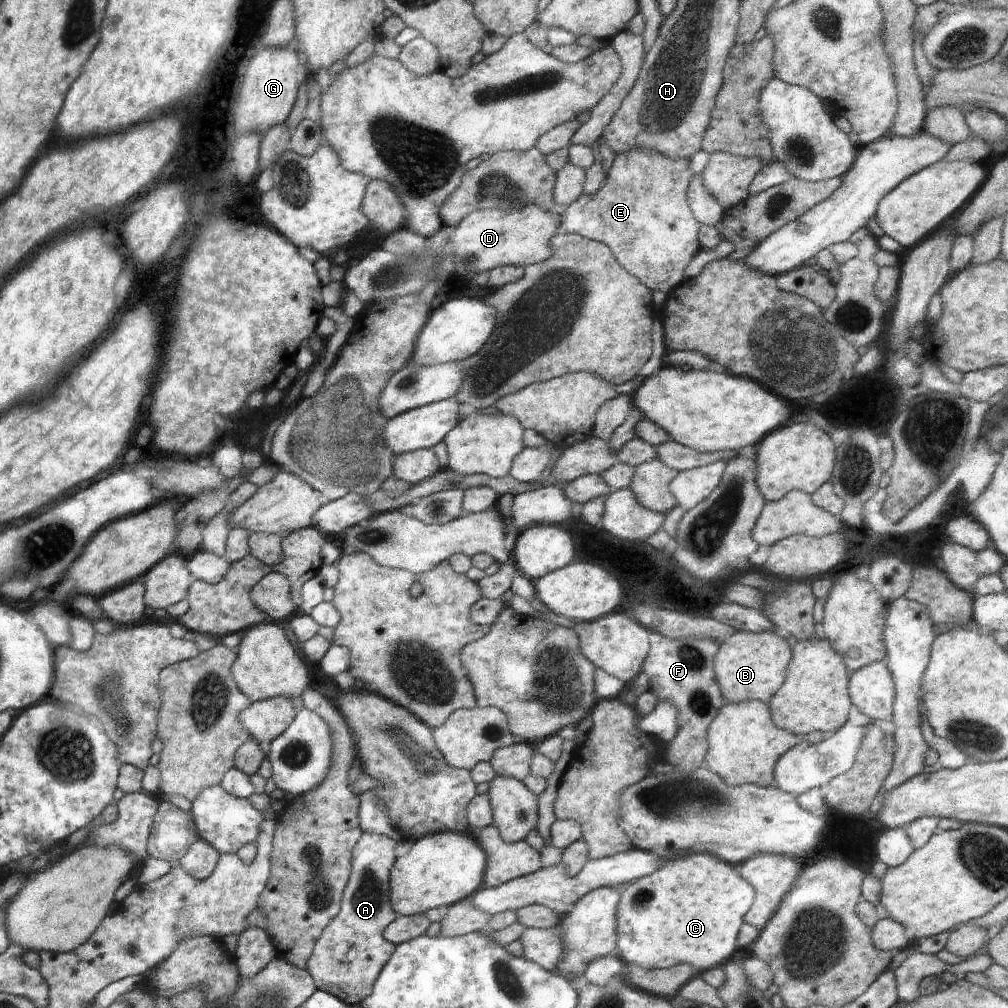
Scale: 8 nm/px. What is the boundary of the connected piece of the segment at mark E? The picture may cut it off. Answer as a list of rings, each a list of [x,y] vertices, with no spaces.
[[[632,147],[630,151],[616,153],[604,184],[596,193],[582,194],[565,208],[554,206],[554,211],[561,214],[560,232],[578,233],[608,245],[619,263],[632,276],[639,277],[652,291],[668,293],[676,284],[683,283],[684,270],[700,248],[698,228],[701,228],[701,224],[694,220],[690,204],[686,204],[690,174],[690,159],[686,157],[676,155],[672,158],[650,147]]]

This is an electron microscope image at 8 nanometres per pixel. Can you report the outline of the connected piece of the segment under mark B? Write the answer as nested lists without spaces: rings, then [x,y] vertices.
[[[775,627],[760,632],[734,631],[727,636],[715,656],[715,677],[721,692],[729,702],[741,700],[770,700],[782,686],[792,660],[792,649],[786,635],[780,634]]]

